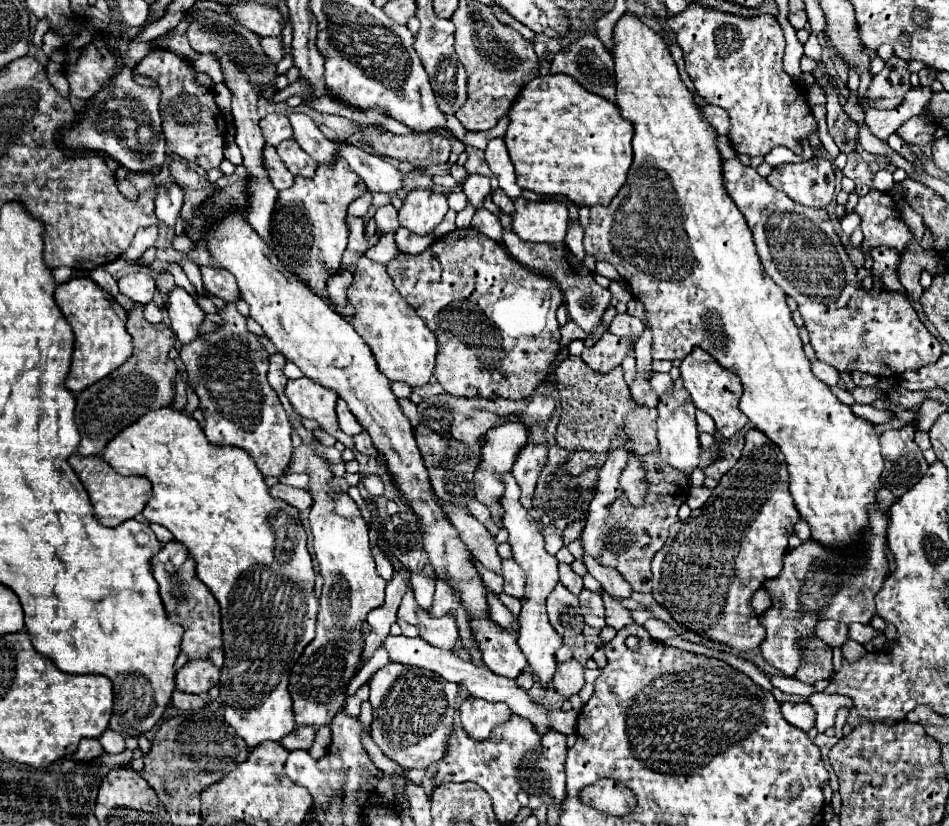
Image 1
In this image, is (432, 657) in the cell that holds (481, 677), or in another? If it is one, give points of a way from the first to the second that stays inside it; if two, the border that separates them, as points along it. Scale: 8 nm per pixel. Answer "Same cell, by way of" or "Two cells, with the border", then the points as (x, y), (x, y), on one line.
Same cell, by way of (455, 675)

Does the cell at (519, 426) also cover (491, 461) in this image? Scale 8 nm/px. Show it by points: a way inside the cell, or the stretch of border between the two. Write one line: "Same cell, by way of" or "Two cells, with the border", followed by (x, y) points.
Same cell, by way of (501, 444)

